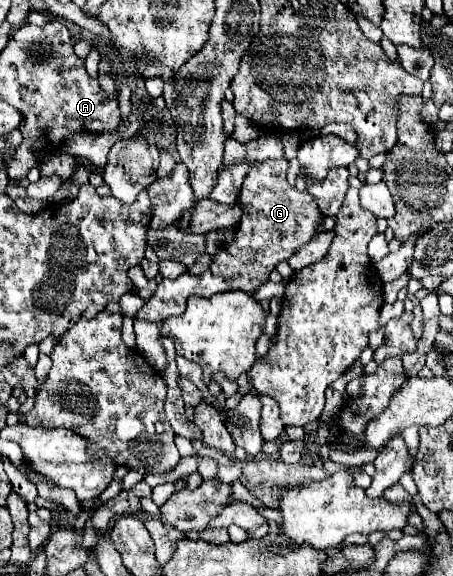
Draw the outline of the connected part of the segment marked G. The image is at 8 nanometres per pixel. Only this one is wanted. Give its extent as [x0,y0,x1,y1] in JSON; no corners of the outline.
[137,159,321,325]

